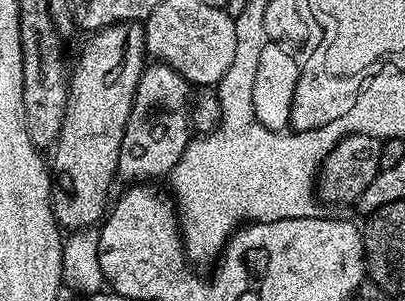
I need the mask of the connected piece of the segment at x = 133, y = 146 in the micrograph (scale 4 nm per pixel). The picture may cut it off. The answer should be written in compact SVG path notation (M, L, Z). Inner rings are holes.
M146 64L135 91L123 147L119 147L117 177L125 183L149 183L173 170L191 140L191 86L171 67Z

